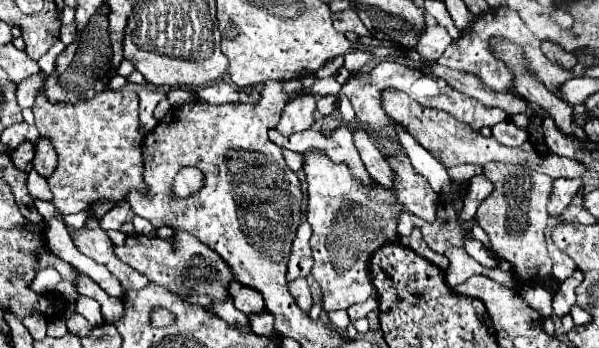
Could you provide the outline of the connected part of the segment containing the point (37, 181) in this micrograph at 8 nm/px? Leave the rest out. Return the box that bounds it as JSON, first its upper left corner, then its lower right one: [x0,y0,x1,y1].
[28,169,52,203]

